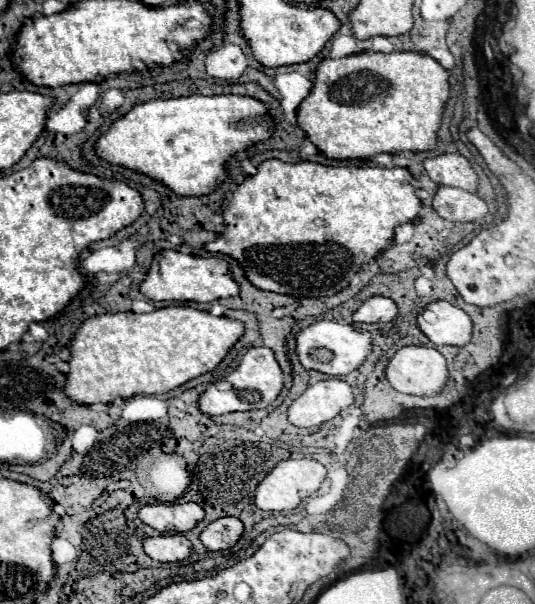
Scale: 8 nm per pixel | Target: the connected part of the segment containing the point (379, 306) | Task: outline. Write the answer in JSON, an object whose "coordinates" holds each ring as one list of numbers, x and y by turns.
{"coordinates":[[372,296,368,298,354,314,354,322,390,322,398,314,396,304,390,298,384,296]]}

